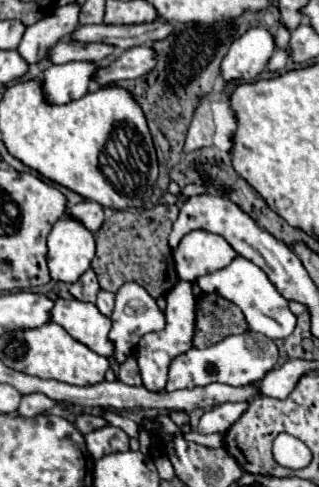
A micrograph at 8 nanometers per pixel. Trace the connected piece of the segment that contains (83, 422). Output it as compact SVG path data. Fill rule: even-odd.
M82 414L82 416L78 416L78 420L76 420L76 428L78 428L82 434L90 434L90 432L94 432L94 430L98 430L98 428L104 428L104 426L108 426L108 422L106 422L102 416Z

